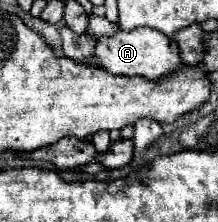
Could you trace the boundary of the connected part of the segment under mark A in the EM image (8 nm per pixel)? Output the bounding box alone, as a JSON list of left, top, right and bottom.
[96,28,180,80]

